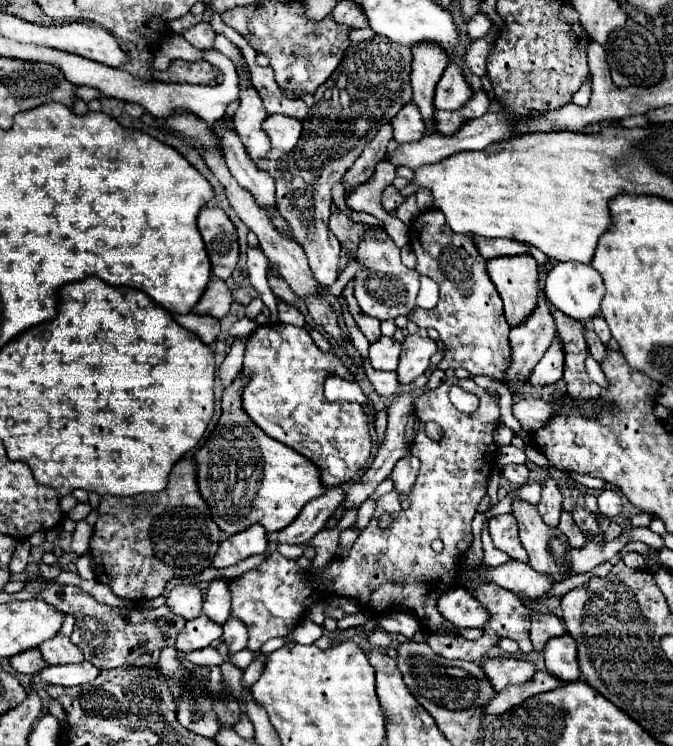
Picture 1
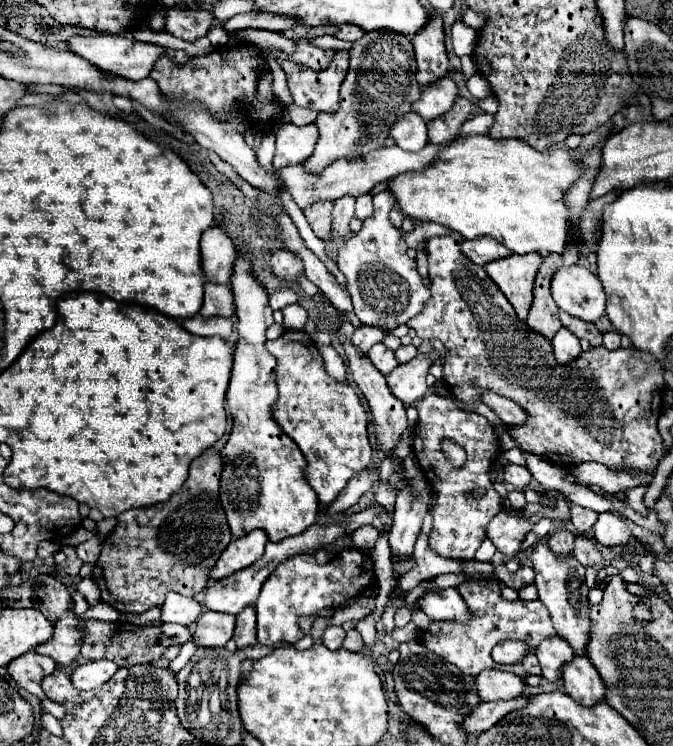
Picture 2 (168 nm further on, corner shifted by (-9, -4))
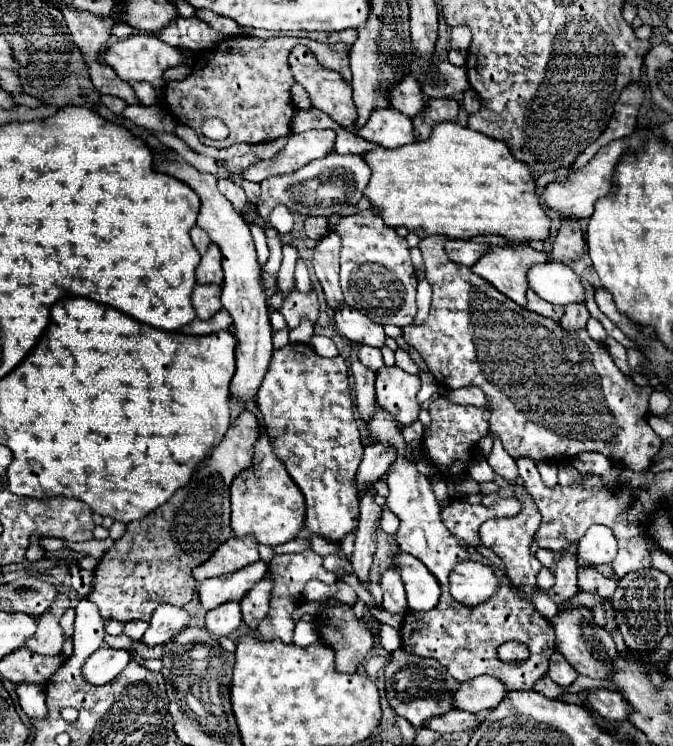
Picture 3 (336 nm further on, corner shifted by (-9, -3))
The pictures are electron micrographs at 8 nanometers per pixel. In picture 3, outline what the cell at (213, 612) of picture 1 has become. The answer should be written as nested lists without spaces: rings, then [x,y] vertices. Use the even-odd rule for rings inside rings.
[[[259,560],[251,566],[245,566],[243,570],[237,570],[235,574],[203,580],[197,590],[199,602],[203,604],[205,610],[211,610],[229,600],[241,600],[245,592],[251,590],[251,586],[265,576],[265,572],[267,572],[267,564]]]

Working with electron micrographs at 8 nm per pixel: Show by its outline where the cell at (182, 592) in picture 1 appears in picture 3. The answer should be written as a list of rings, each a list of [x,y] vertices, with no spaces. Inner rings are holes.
[[[159,604],[149,620],[149,628],[143,634],[141,642],[147,646],[165,644],[173,636],[177,636],[189,624],[189,620],[191,616],[183,608],[175,608],[171,604]]]

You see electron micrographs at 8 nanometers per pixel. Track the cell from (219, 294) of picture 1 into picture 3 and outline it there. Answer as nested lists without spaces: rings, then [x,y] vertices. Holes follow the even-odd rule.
[[[197,284],[193,290],[193,308],[199,320],[207,320],[217,314],[221,306],[221,286],[217,284]]]

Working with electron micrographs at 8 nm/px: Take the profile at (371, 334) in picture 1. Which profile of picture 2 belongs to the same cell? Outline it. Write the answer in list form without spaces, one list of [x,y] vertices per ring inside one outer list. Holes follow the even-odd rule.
[[[359,325],[359,329],[355,329],[351,341],[363,351],[367,353],[375,343],[381,343],[385,337],[385,331],[379,327],[367,327],[367,325]]]

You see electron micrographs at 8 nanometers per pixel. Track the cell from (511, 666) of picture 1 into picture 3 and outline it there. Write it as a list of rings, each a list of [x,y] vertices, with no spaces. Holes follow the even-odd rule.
[[[477,676],[473,680],[459,684],[459,690],[455,690],[451,698],[455,702],[455,710],[459,708],[471,714],[479,714],[483,710],[495,708],[505,694],[507,688],[501,682],[495,682],[495,678]]]

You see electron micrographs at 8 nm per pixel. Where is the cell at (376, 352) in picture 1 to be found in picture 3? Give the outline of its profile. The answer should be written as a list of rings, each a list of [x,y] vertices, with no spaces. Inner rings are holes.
[[[359,346],[357,348],[357,358],[363,366],[367,366],[369,370],[377,372],[381,366],[383,366],[383,358],[381,358],[381,352],[377,348],[371,348],[371,346]]]

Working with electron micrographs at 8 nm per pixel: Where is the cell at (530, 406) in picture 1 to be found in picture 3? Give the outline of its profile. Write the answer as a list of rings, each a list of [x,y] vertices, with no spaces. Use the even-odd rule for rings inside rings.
[[[477,386],[471,388],[459,388],[459,390],[441,390],[441,396],[449,398],[455,404],[473,404],[473,406],[489,406],[487,396],[477,390]]]

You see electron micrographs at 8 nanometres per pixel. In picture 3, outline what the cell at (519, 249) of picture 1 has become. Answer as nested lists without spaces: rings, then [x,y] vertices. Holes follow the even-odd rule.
[[[447,240],[447,258],[451,258],[451,262],[455,264],[463,264],[463,266],[473,266],[483,252],[487,252],[489,244],[479,244],[473,240]]]

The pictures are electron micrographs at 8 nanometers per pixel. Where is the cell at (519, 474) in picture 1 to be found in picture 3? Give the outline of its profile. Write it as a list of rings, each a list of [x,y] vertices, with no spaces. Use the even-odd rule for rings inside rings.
[[[490,433],[490,436],[493,440],[493,450],[491,450],[491,454],[489,456],[485,456],[485,460],[487,460],[487,464],[499,474],[499,476],[503,476],[505,480],[509,480],[509,482],[513,482],[513,480],[517,480],[517,464],[515,464],[515,460],[503,450],[503,446],[499,438],[497,438],[494,434]]]

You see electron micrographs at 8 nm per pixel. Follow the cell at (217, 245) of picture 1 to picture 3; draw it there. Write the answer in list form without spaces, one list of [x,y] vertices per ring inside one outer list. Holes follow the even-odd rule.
[[[211,244],[207,254],[201,258],[201,266],[197,268],[197,282],[201,284],[221,284],[223,282],[221,252],[215,244]]]

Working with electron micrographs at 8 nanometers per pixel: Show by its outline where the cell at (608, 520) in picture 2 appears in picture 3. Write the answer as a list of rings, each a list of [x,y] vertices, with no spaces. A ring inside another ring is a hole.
[[[591,526],[577,542],[577,566],[593,568],[611,564],[617,554],[617,540],[607,526]]]

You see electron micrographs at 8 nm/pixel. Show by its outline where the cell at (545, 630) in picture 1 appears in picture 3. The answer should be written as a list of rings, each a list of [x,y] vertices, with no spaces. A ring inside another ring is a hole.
[[[555,652],[555,654],[551,656],[547,676],[549,676],[555,684],[559,684],[559,686],[563,686],[563,688],[569,688],[569,686],[575,682],[577,672],[575,672],[575,668],[563,658],[563,654]]]

